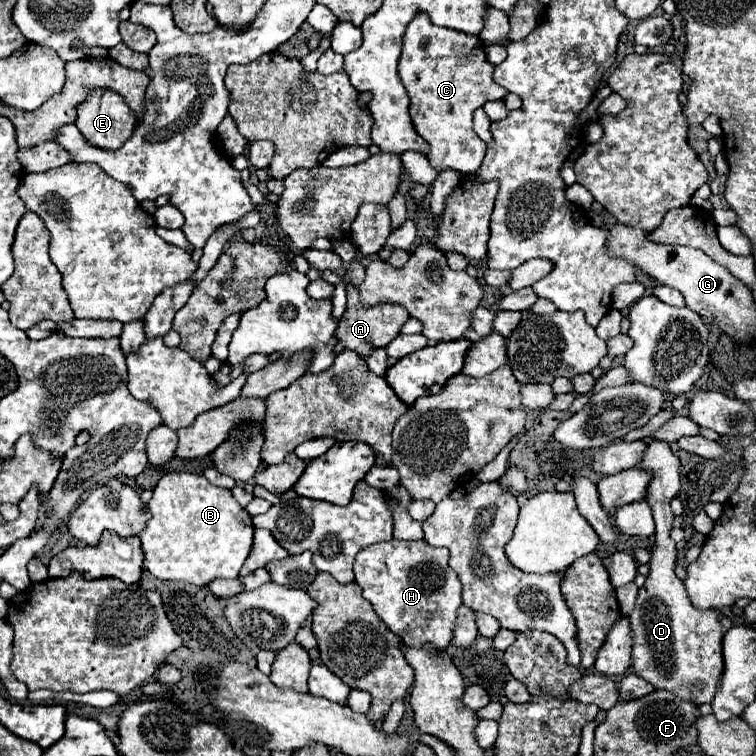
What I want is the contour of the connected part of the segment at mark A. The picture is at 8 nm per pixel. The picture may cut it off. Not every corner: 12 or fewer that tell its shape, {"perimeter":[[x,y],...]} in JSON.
{"perimeter":[[347,285],[347,309],[335,339],[365,359],[401,333],[401,305],[359,299]]}

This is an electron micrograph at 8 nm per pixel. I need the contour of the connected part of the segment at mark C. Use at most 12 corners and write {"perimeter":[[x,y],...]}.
{"perimeter":[[409,23],[399,77],[437,171],[475,173],[507,91],[477,35]]}

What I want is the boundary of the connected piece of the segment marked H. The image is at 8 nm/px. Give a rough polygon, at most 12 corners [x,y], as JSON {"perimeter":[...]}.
{"perimeter":[[383,541],[355,581],[407,647],[443,653],[461,607],[449,551]]}

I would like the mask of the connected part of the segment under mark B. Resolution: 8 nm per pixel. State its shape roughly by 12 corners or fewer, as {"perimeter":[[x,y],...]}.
{"perimeter":[[165,473],[143,567],[237,579],[251,515],[203,475]]}

